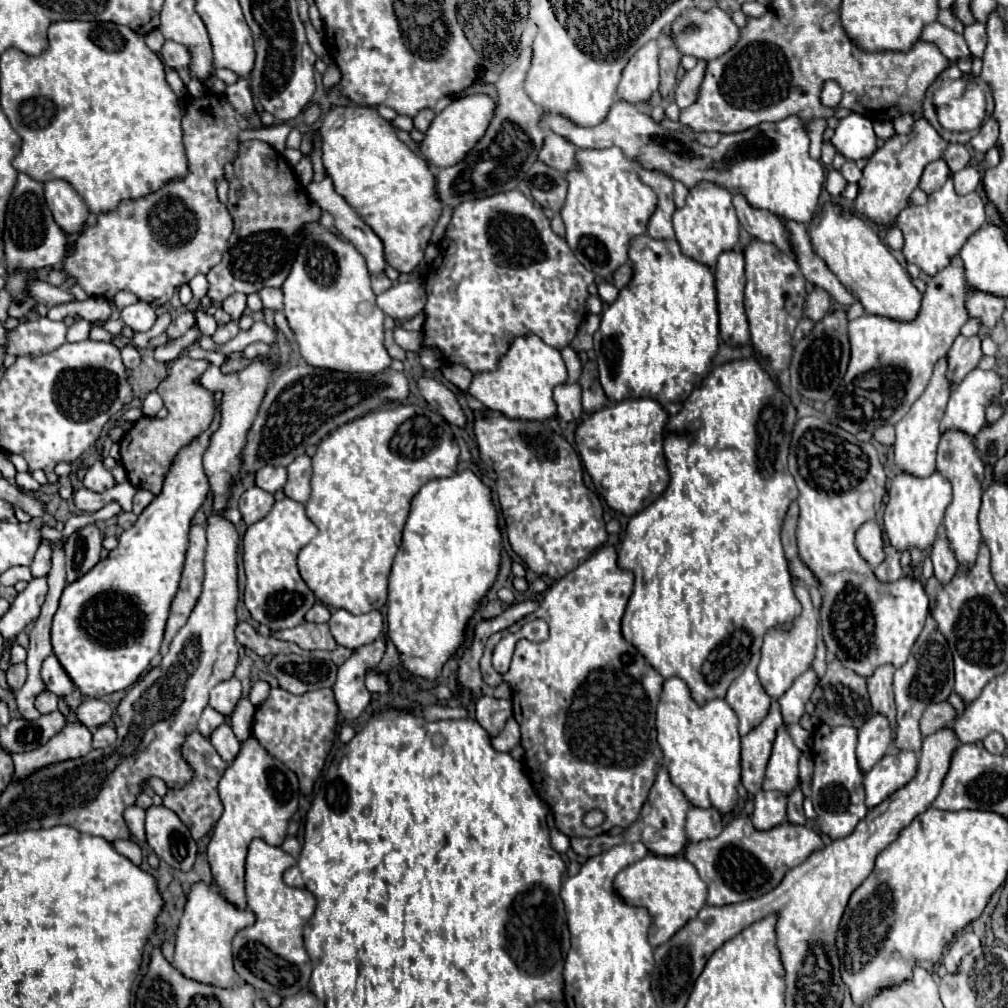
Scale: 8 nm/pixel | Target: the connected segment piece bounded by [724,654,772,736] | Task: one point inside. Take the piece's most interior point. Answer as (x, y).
(746, 697)

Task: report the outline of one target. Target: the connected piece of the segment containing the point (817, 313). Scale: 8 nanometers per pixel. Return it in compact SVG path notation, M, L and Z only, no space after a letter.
M814 288L808 298L806 298L806 304L804 304L804 316L810 318L812 322L818 322L822 320L822 316L830 310L830 294L822 288Z

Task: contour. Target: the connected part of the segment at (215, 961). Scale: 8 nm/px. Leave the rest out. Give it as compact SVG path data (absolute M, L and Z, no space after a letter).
M202 880L196 882L188 892L184 914L176 930L172 964L192 980L214 984L220 988L232 988L238 982L232 962L232 938L238 930L252 926L254 922L256 916L250 908L242 910L236 904L230 904L214 884L206 884Z

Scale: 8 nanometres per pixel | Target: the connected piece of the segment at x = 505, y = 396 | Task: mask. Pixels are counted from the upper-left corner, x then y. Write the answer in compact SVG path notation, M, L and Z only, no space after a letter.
M516 336L508 352L500 356L498 368L492 372L478 372L470 384L470 394L478 398L486 408L498 410L508 418L546 420L556 414L552 390L566 382L566 366L556 348L546 346L538 336Z

